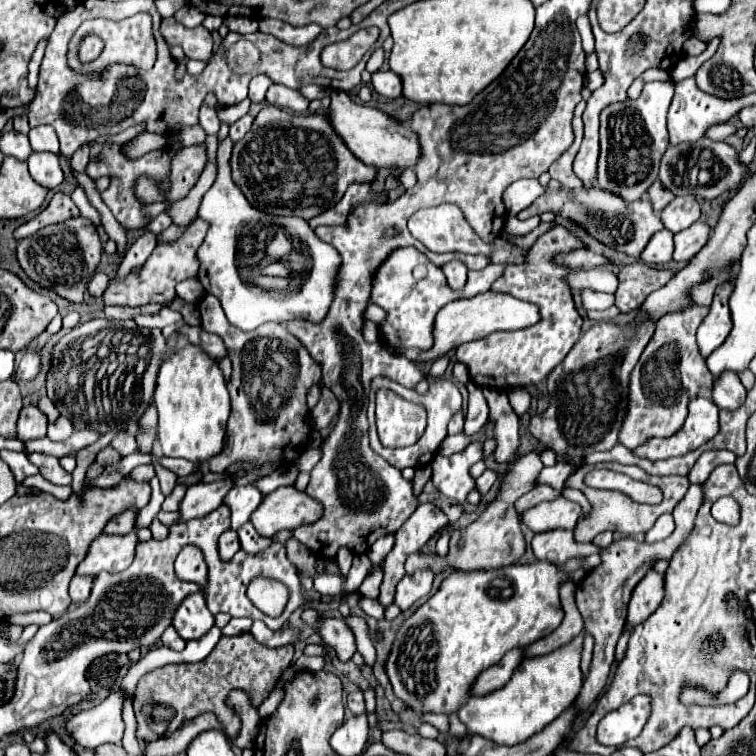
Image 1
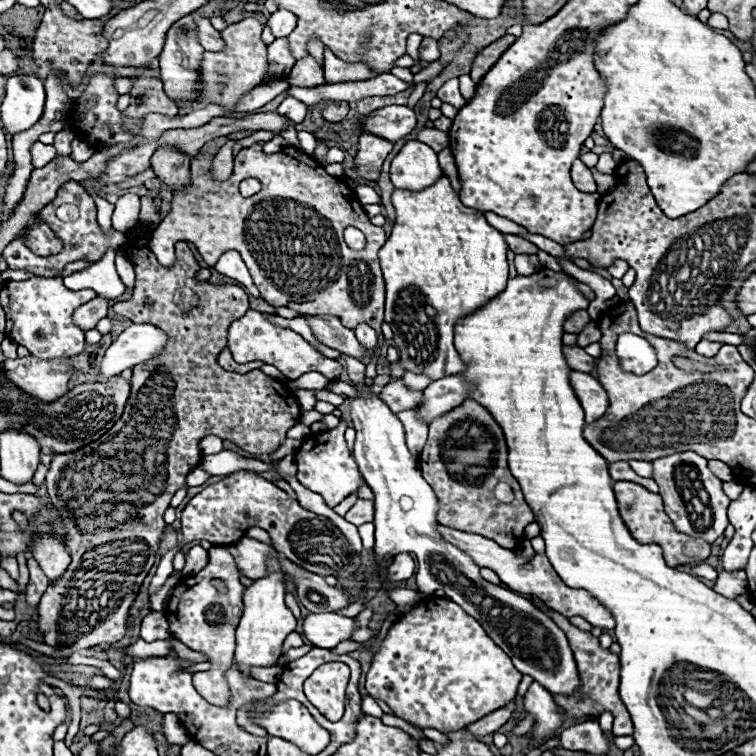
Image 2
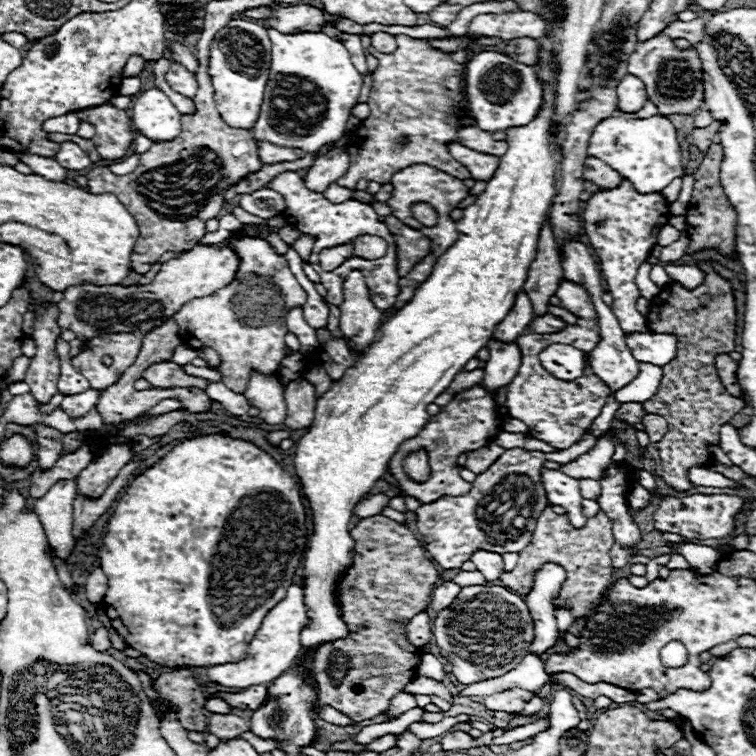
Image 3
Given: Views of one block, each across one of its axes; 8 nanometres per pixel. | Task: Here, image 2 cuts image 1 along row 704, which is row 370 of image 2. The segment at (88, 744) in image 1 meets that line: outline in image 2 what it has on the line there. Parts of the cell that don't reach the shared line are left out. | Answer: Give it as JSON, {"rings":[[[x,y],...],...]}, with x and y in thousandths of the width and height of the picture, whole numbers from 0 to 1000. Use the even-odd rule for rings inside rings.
{"rings":[[[201,429],[169,431],[140,463],[130,484],[127,505],[156,497],[161,489],[177,487],[180,481],[188,481],[209,471],[217,455],[220,455],[220,442],[212,439],[206,431]]]}

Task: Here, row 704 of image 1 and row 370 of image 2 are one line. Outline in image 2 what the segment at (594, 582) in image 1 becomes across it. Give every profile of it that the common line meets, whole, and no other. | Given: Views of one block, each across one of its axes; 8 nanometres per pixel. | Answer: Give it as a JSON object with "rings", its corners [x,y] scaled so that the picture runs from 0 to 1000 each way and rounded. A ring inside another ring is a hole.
{"rings":[[[746,458],[746,471],[749,471],[749,479],[757,489],[767,489],[767,492],[783,492],[786,489],[786,474],[778,471],[772,466],[772,460],[767,458]]]}

